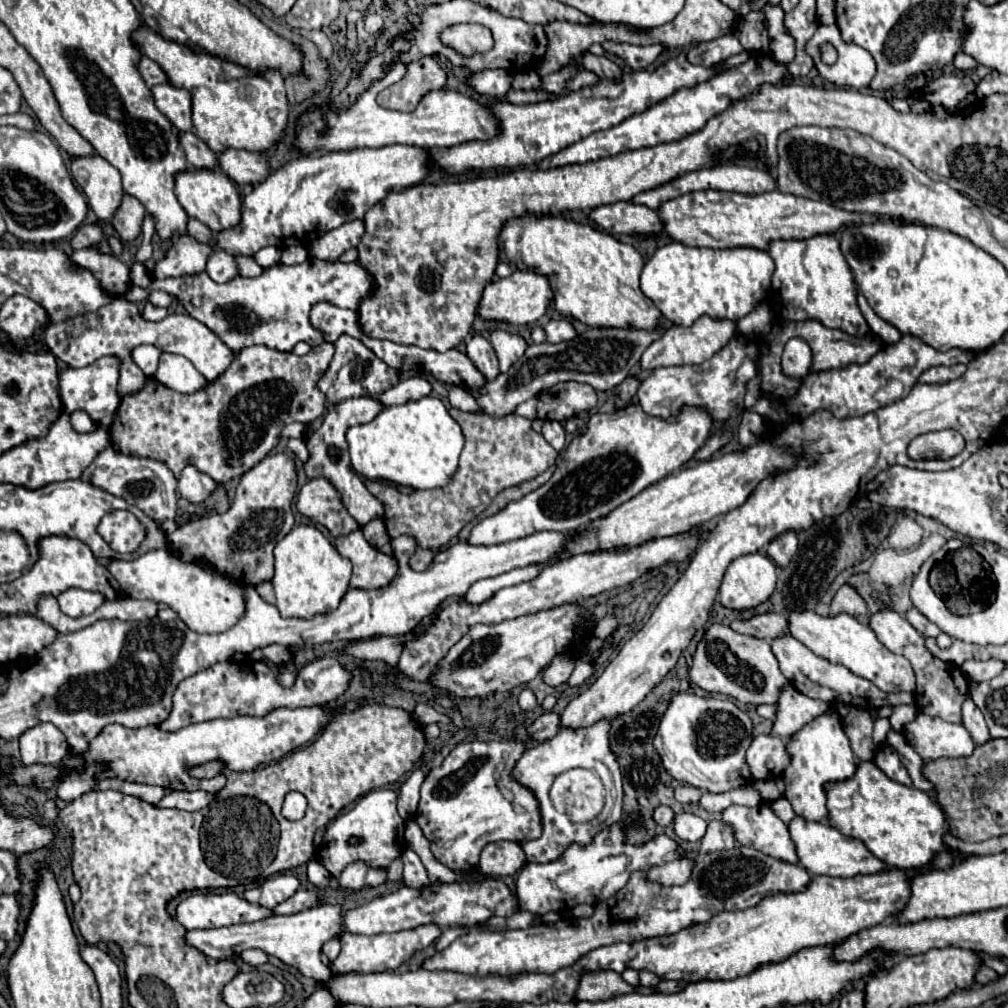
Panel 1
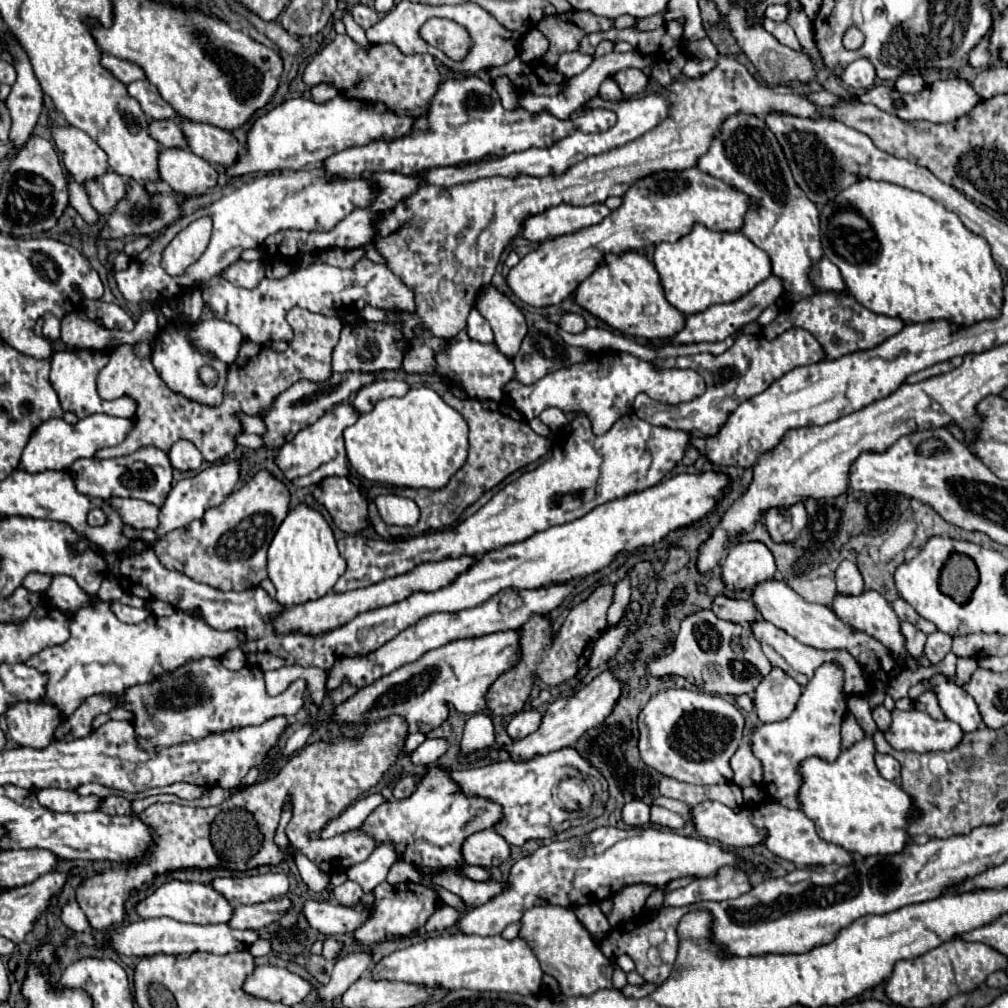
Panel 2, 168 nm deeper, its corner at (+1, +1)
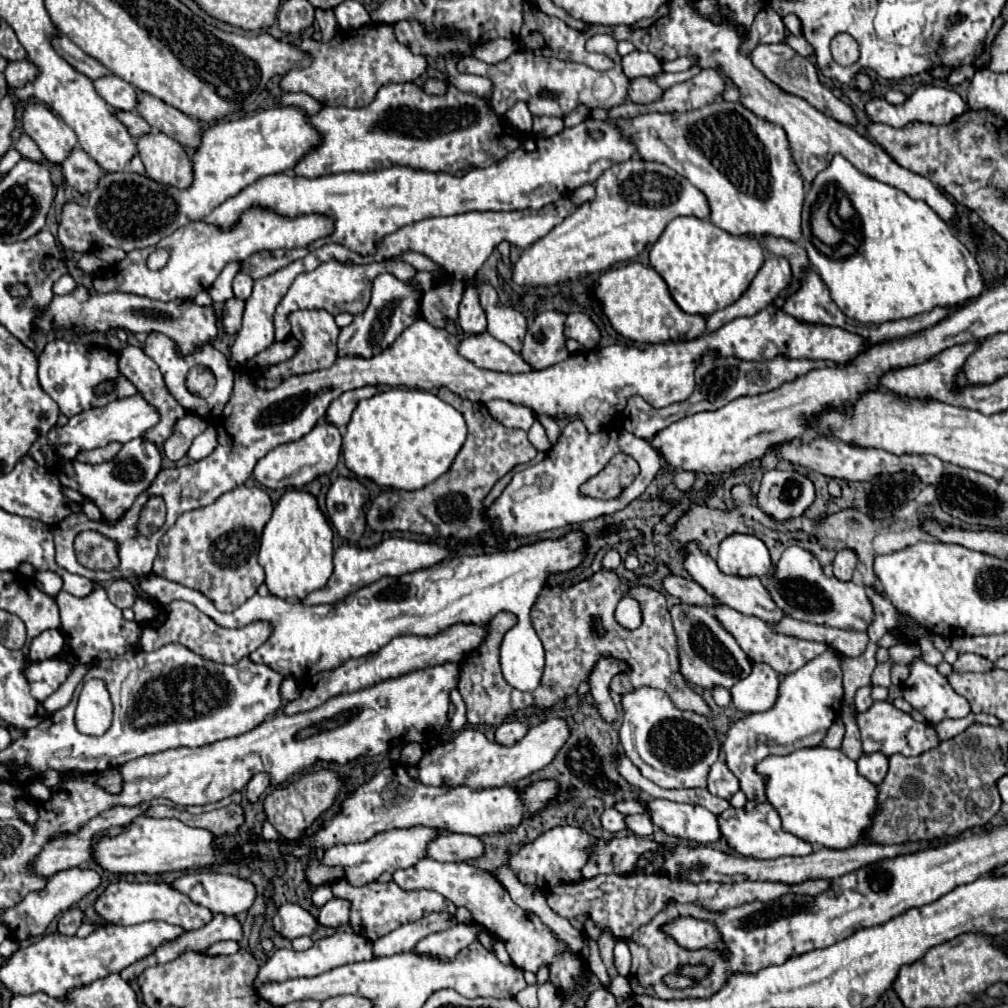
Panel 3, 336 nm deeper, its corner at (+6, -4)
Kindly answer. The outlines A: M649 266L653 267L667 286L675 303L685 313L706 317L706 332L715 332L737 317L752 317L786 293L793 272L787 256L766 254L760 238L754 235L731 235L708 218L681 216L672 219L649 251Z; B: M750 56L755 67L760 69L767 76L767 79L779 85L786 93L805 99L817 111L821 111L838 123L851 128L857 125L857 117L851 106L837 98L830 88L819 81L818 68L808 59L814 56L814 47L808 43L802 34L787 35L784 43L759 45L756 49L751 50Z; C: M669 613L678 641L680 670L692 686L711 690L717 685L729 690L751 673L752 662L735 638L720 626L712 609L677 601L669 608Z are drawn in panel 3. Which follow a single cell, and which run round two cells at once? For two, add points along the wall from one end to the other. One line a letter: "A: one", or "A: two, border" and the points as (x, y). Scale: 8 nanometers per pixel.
A: two, border (767, 255), (748, 287), (731, 304), (715, 310), (706, 317)
B: two, border (784, 43), (796, 52), (807, 58)
C: one

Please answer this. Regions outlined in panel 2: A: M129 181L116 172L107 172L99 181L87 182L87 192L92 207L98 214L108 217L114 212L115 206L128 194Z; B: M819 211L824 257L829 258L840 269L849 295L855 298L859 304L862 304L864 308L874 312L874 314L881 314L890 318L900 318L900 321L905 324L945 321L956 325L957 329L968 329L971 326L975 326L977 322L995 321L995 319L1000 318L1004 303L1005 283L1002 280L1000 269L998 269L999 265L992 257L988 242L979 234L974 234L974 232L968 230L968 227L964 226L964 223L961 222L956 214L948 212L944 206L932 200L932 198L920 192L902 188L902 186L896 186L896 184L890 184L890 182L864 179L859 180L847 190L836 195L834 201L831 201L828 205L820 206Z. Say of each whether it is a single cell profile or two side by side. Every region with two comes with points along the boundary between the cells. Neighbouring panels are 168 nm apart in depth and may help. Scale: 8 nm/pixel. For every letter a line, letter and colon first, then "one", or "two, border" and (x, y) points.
A: one
B: one

